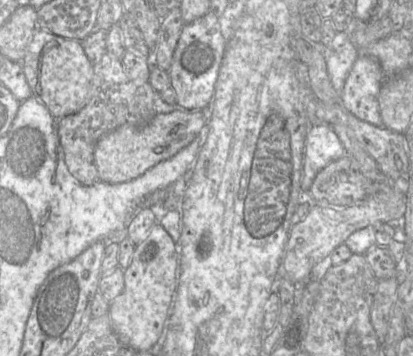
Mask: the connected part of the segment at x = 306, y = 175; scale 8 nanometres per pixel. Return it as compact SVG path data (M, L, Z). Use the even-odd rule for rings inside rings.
M330 124L314 125L304 142L304 162L297 205L315 205L309 189L317 173L332 161L342 158L346 151Z

